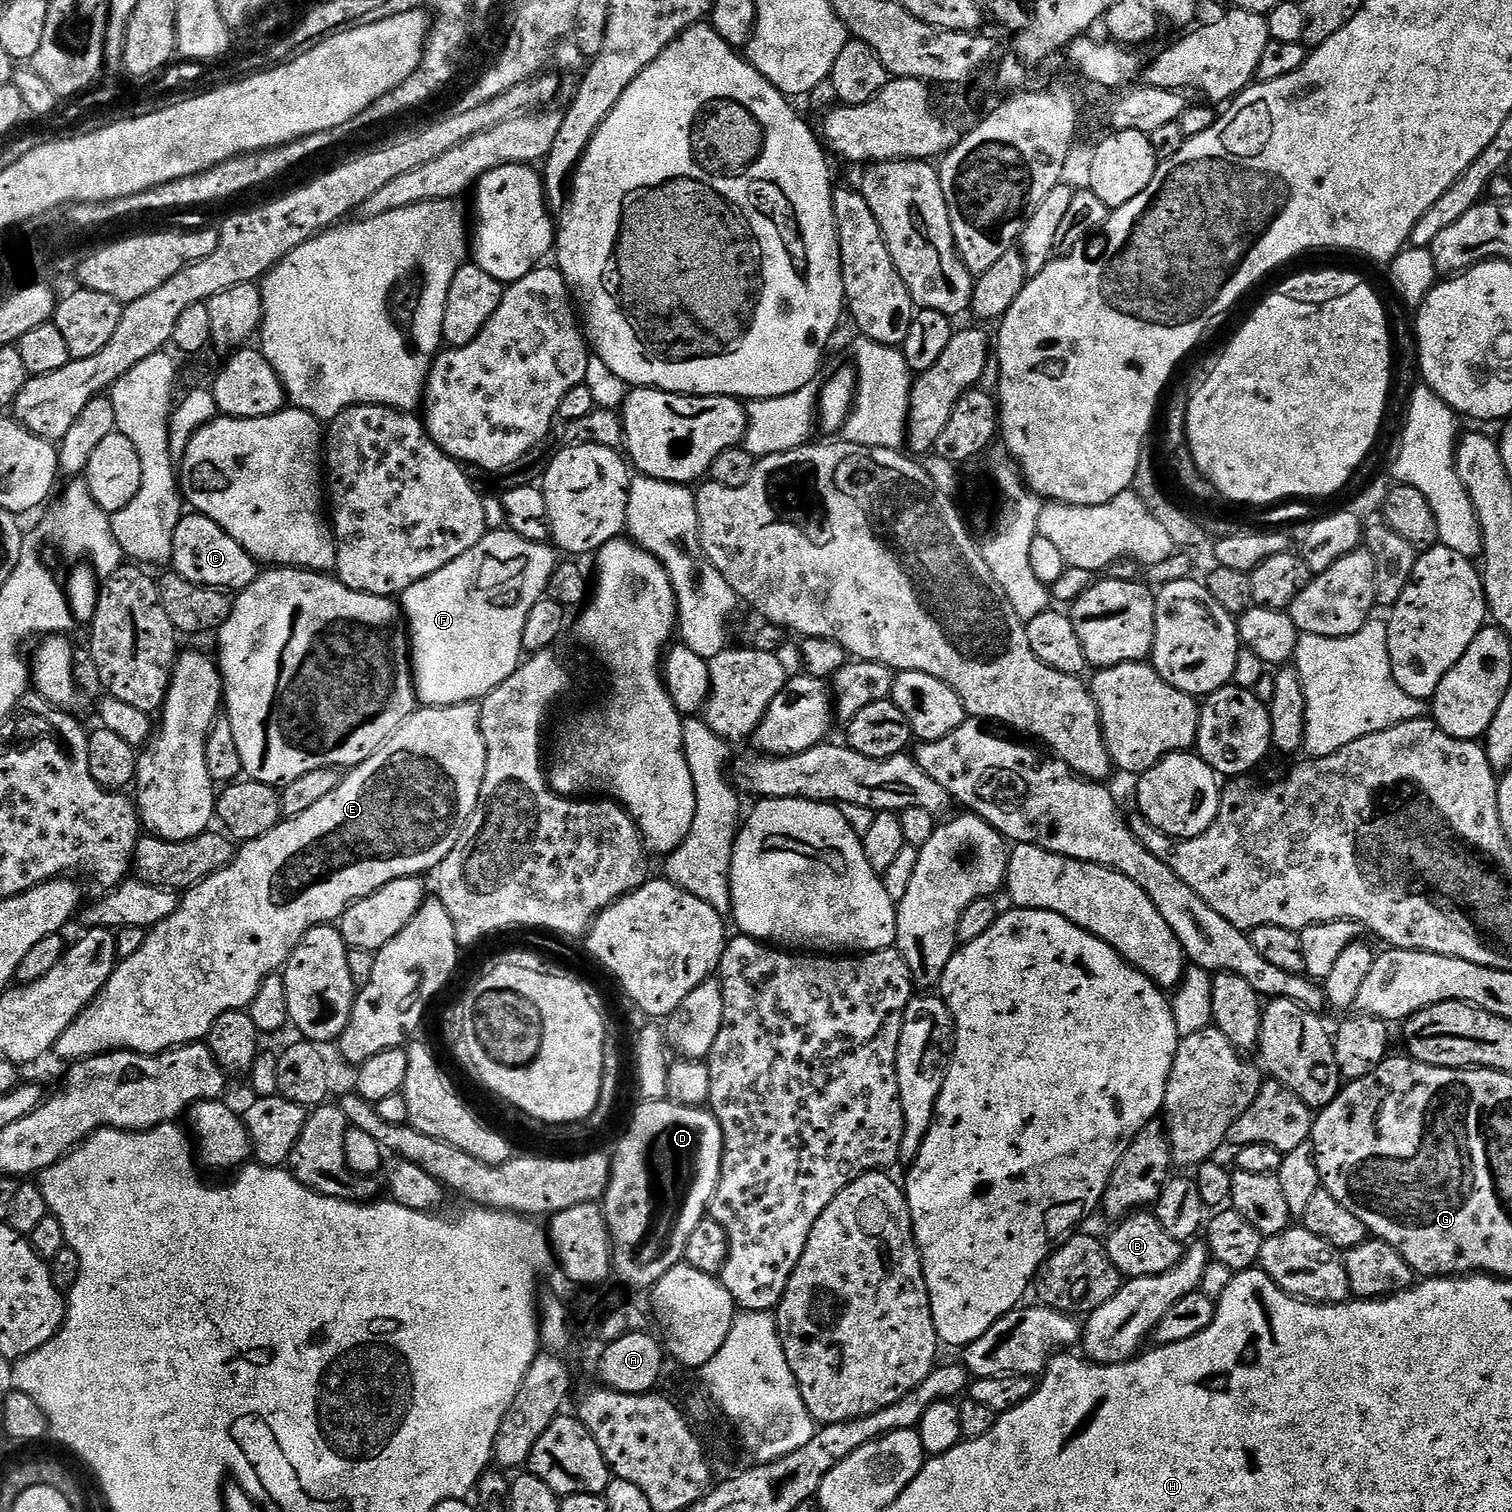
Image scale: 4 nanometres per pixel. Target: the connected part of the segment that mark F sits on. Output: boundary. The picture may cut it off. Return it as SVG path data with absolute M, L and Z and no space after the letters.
M492 530L484 535L473 548L466 550L462 558L454 558L450 566L442 566L434 574L422 578L422 582L414 582L414 586L407 588L402 594L402 615L406 621L406 631L410 637L410 655L412 658L412 681L416 683L416 699L421 705L430 708L441 708L442 706L454 706L455 704L467 704L483 700L498 682L506 682L510 674L519 668L522 663L522 626L526 626L526 614L530 614L530 606L534 602L545 599L550 582L550 574L554 574L558 563L558 552L551 543L539 540L527 540L511 530Z

